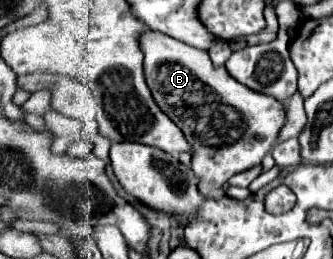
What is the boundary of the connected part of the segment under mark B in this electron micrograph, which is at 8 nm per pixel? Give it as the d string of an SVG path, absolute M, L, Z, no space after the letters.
M146 30L142 32L138 42L144 52L144 78L156 104L178 124L178 128L182 128L186 140L190 140L194 148L192 170L198 176L198 192L208 200L224 198L226 196L224 184L228 182L228 178L258 166L262 158L272 150L282 126L286 124L288 106L268 94L246 88L244 84L234 80L224 66L214 68L210 64L208 52L192 48L168 34Z

